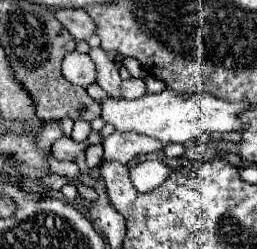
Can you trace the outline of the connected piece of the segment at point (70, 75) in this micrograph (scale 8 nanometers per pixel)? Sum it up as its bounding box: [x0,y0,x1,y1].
[62,52,96,88]

